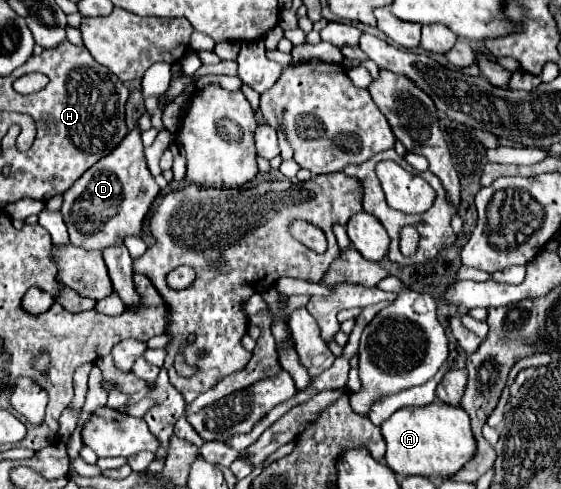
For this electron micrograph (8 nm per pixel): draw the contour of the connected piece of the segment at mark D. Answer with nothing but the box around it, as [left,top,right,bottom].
[60,129,160,251]

